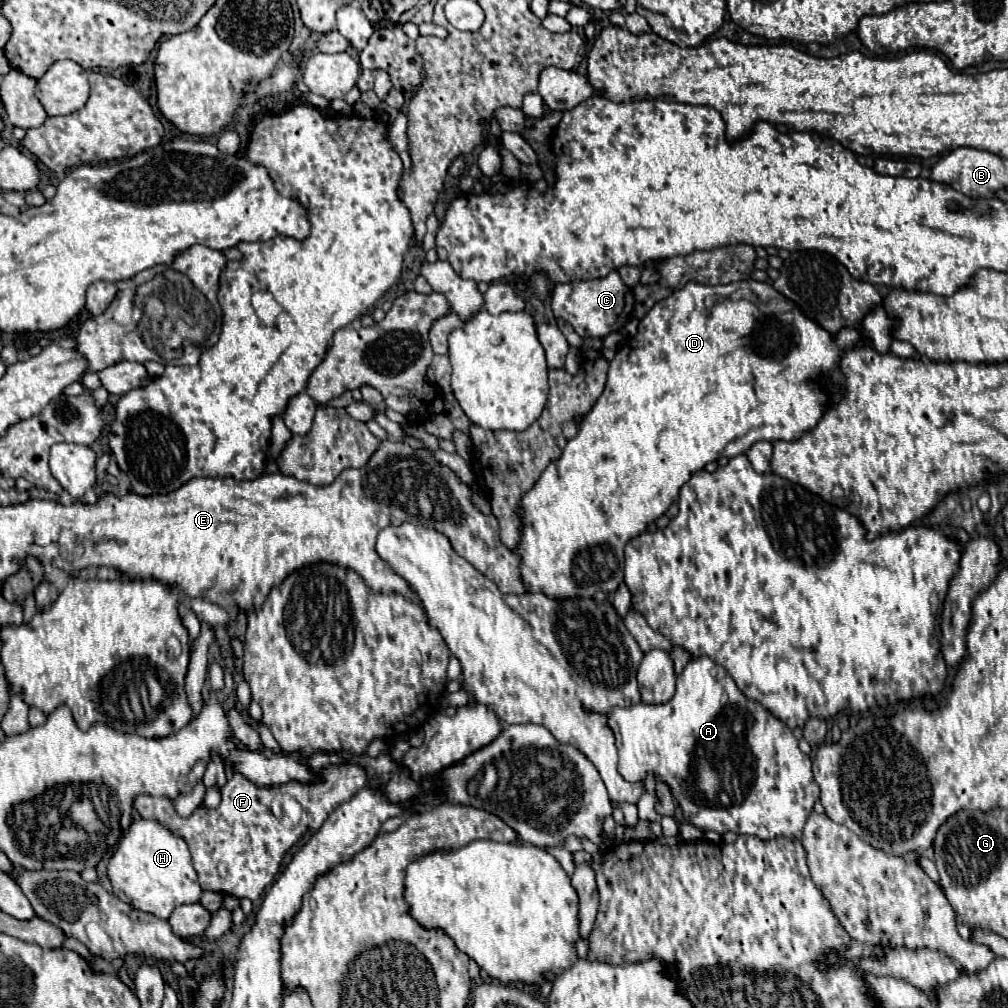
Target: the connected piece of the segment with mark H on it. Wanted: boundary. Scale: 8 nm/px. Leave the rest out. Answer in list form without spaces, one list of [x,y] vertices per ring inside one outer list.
[[[134,820],[108,862],[112,892],[126,904],[158,918],[168,918],[176,906],[196,904],[202,896],[194,862],[184,838],[158,820]]]

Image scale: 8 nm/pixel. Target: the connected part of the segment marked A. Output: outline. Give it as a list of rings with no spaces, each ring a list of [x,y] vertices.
[[[698,656],[686,664],[676,680],[674,696],[666,704],[648,706],[640,702],[628,708],[616,706],[606,718],[608,728],[616,738],[620,776],[626,782],[644,782],[646,776],[664,782],[670,788],[674,802],[682,806],[686,822],[700,830],[750,834],[762,840],[776,836],[802,836],[804,822],[818,800],[818,784],[812,776],[810,758],[798,748],[792,730],[776,720],[766,708],[748,700],[736,688],[732,676],[708,656]]]

